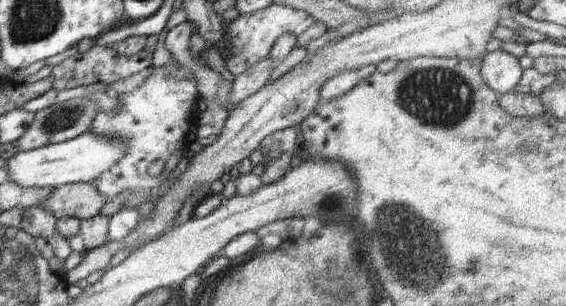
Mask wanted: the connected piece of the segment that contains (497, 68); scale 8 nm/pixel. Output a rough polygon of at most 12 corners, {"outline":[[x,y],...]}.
{"outline":[[499,49],[481,62],[481,77],[499,95],[514,92],[519,59]]}

